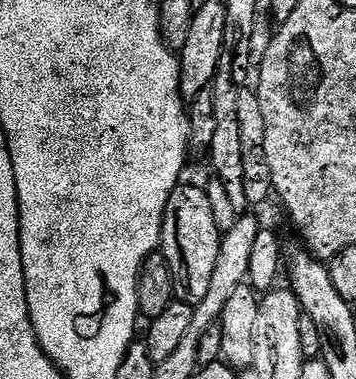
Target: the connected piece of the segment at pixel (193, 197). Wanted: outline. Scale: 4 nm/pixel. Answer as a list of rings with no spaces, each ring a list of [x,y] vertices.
[[[179,184],[172,196],[168,196],[160,243],[160,253],[168,260],[168,268],[172,272],[177,301],[194,307],[208,296],[208,284],[212,280],[212,271],[216,269],[216,256],[220,256],[222,236],[216,228],[216,219],[212,217],[205,189],[201,185]]]

